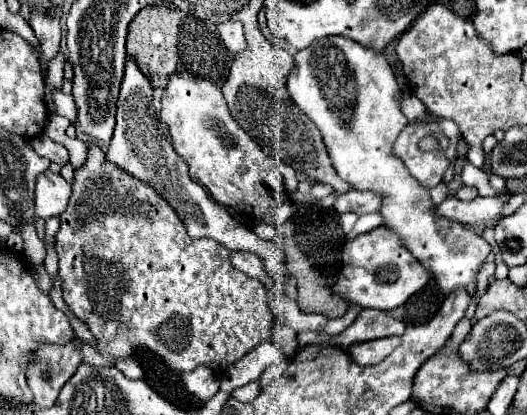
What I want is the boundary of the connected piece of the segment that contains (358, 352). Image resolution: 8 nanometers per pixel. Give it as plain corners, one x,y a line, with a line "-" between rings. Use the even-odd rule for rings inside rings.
382,337
382,339
374,339
374,341
354,343
346,351
350,353
352,361
356,361
358,365
376,365
398,345
400,345
400,337

